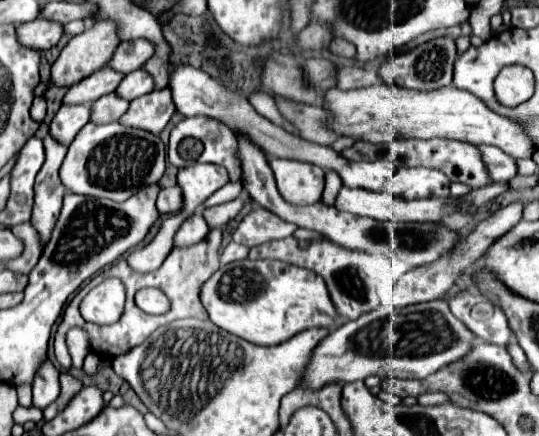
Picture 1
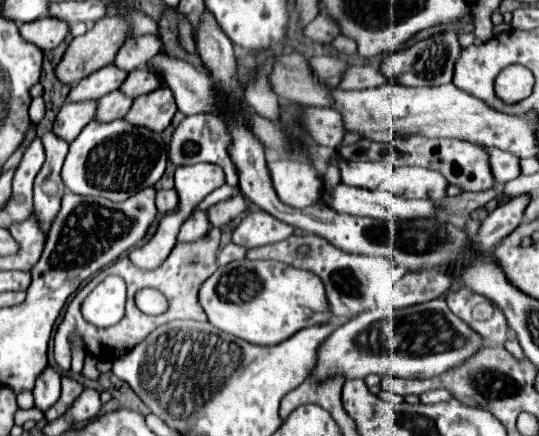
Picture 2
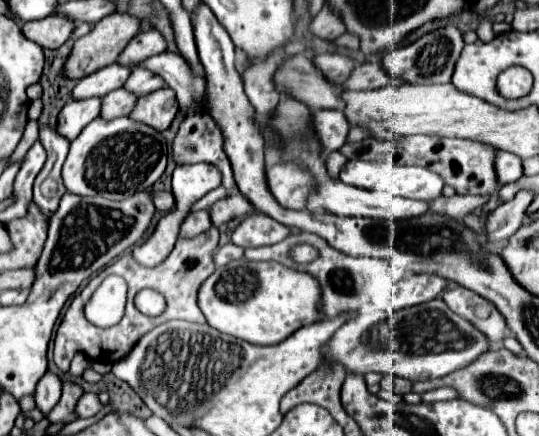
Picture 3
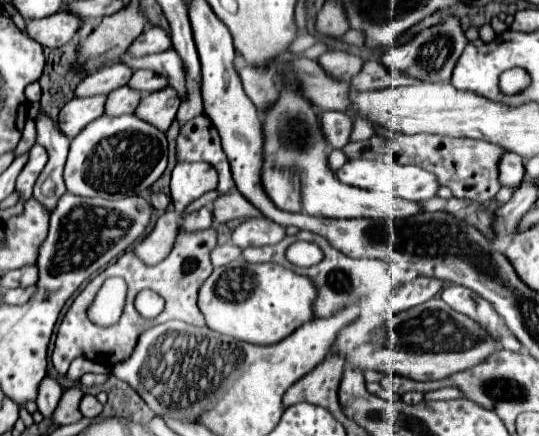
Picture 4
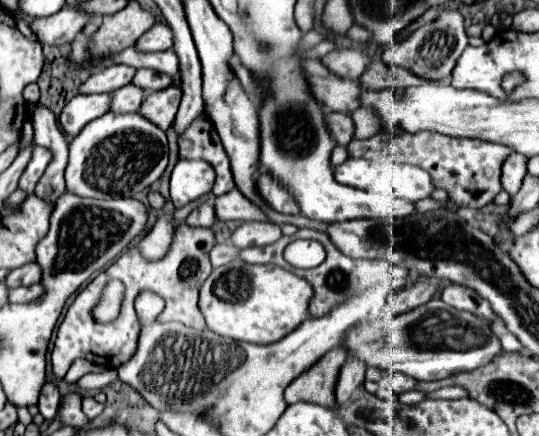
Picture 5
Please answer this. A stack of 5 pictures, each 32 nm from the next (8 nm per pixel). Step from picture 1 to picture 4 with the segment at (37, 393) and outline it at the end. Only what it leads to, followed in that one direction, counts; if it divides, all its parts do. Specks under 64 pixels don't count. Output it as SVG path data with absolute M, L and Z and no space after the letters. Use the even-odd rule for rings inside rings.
M44 378L42 384L40 384L40 390L38 390L38 398L36 398L36 404L38 404L38 410L44 418L52 418L56 406L58 406L58 400L62 396L62 388L60 384L54 380L54 378Z

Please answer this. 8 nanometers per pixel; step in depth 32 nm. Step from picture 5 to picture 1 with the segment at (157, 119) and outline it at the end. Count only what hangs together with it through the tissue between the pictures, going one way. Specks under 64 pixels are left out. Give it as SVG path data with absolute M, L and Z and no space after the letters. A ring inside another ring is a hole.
M162 88L132 100L128 112L120 118L120 122L132 128L142 128L142 130L160 134L170 122L174 112L176 112L176 106L174 106L170 88Z

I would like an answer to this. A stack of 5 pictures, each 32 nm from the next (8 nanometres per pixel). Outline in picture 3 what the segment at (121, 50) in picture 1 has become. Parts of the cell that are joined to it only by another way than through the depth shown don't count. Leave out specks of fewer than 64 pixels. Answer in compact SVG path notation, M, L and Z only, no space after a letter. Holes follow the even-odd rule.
M152 28L148 32L138 34L134 40L130 40L128 48L124 48L124 52L120 54L118 62L122 66L132 66L138 60L144 60L148 56L154 56L158 52L166 50L166 38L162 36L160 30Z

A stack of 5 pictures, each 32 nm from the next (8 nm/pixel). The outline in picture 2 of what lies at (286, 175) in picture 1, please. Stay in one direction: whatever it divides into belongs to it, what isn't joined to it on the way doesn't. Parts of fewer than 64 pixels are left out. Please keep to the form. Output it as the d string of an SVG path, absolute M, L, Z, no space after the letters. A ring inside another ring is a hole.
M274 160L268 164L268 170L272 186L286 206L306 208L320 194L322 182L316 180L318 172L304 160Z

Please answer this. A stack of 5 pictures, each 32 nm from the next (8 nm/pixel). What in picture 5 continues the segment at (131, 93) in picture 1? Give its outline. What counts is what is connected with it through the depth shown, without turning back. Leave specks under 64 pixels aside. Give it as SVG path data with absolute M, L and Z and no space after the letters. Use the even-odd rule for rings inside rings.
M142 68L136 72L132 84L140 86L140 88L146 88L146 90L162 90L162 88L168 88L174 84L174 78L164 74L164 72L156 72L152 68Z

